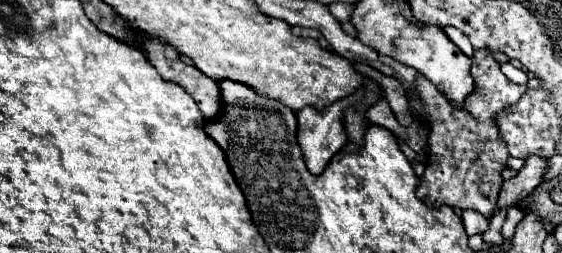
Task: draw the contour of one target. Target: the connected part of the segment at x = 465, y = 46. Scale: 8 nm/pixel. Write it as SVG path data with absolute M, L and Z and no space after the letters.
M451 26L443 28L443 32L451 38L451 42L453 42L465 56L473 56L473 46L471 46L471 42L467 40L467 36L463 36L463 32L459 32L457 28L451 28Z

